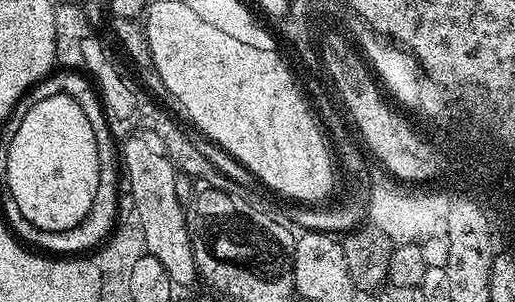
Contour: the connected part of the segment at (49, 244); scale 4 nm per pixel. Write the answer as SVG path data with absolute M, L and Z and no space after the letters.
M97 89L78 90L78 94L74 94L72 100L76 100L76 104L80 104L84 116L88 116L88 124L92 124L92 136L96 136L96 156L100 160L100 184L96 188L96 200L92 200L92 208L88 208L88 216L84 216L84 220L80 220L80 224L76 224L76 228L68 228L64 232L48 232L36 228L36 224L26 226L26 234L21 241L54 256L78 256L83 252L93 251L113 235L114 227L117 226L119 220L120 150L116 145L116 135L108 128L108 120Z

